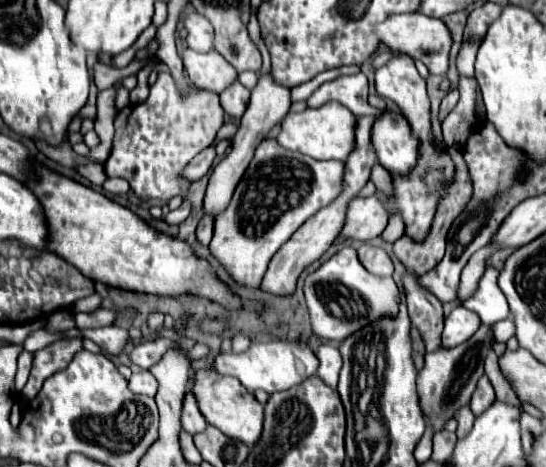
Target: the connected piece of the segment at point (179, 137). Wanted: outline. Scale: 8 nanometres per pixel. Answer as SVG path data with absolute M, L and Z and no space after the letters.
M168 72L158 74L156 84L150 88L150 96L146 102L142 104L130 104L124 110L118 112L116 116L116 134L114 134L114 146L110 152L110 158L104 162L104 172L110 178L124 178L130 182L132 192L140 198L140 200L150 200L150 198L158 198L158 200L170 200L176 194L180 194L182 190L186 190L186 186L180 180L180 174L184 170L184 166L204 148L208 148L216 136L216 132L222 128L224 124L224 110L220 106L220 100L214 92L204 92L204 90L190 90L190 94L186 98L182 98L174 86L174 78Z

